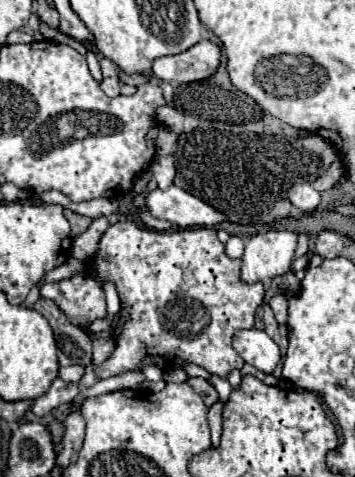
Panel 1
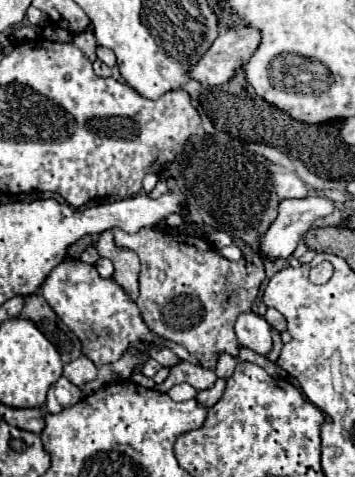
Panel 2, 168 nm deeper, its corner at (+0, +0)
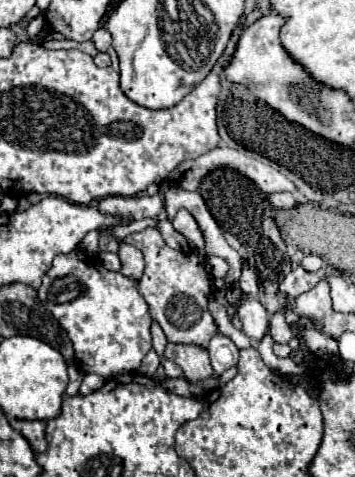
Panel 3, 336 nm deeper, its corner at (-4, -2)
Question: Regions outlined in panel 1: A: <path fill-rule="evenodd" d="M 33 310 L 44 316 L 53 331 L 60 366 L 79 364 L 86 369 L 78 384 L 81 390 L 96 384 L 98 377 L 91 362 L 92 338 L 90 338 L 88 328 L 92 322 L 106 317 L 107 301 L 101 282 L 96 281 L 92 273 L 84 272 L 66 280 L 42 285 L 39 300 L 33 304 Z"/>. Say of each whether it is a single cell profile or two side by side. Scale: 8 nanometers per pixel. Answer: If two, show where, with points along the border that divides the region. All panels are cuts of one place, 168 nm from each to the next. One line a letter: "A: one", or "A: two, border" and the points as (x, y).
A: two, border (40, 297), (49, 298), (73, 324), (87, 331)

